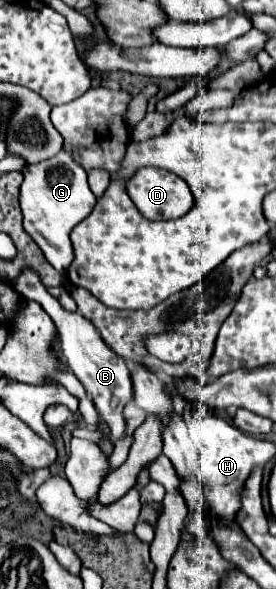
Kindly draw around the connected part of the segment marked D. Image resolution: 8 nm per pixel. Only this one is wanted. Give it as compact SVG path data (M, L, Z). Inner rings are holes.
M143 167L129 181L127 191L143 217L177 219L193 207L193 195L181 177L157 169Z

